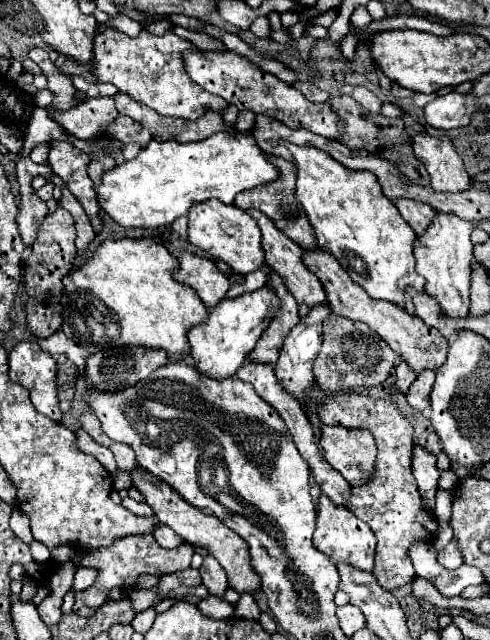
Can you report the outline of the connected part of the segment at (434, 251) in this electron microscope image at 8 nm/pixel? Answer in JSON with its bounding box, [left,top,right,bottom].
[413,212,473,318]

